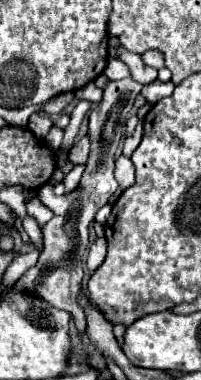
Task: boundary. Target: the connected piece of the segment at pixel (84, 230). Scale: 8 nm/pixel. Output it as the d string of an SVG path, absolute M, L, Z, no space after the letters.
M132 78L108 82L104 88L102 102L90 110L90 158L86 162L86 170L82 174L82 180L72 194L54 198L52 186L42 186L38 190L42 202L54 212L54 218L44 226L44 252L38 258L38 264L30 268L16 286L20 290L32 290L32 294L38 294L40 298L46 298L48 304L68 310L74 316L74 324L78 328L78 334L84 336L86 320L84 310L76 304L76 296L82 286L82 260L88 250L88 228L94 222L96 212L108 202L108 198L118 190L118 182L114 178L114 160L116 160L116 148L122 140L122 126L126 124L128 112L134 106L136 96L140 94L142 84L134 82Z

